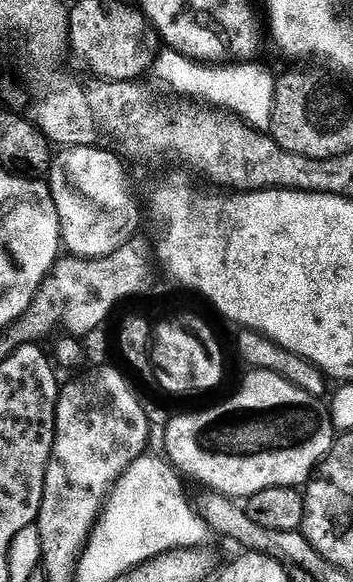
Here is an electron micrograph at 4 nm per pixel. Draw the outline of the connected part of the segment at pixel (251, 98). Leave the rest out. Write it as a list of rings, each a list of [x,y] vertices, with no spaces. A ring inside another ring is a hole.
[[[164,47],[155,54],[152,72],[162,83],[174,92],[194,99],[208,102],[211,108],[226,112],[242,120],[251,128],[267,130],[275,112],[276,86],[275,76],[258,65],[226,65],[218,67],[212,63],[194,60],[177,49]]]

